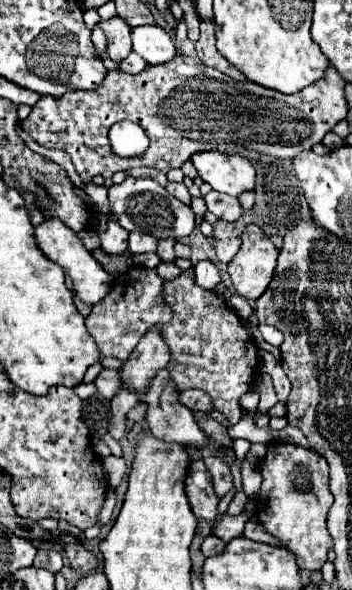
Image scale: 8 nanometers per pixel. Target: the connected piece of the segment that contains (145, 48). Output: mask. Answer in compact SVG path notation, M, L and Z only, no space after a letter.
M140 25L132 29L134 51L142 55L148 65L160 65L176 55L172 37L158 25Z

